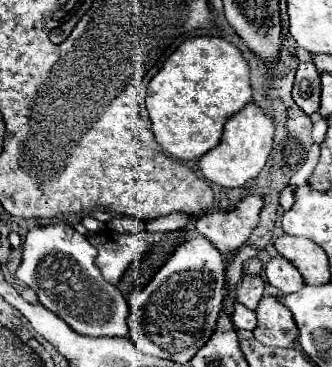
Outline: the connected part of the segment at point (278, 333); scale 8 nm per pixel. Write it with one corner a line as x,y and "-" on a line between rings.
264,297
256,309
258,325
254,337
268,347
290,347
298,337
292,313
276,297

